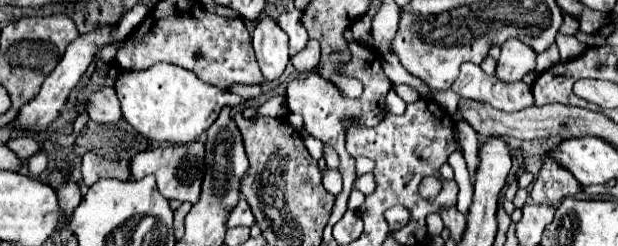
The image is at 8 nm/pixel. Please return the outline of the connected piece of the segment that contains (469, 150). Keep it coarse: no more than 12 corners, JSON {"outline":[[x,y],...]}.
{"outline":[[465,121],[455,124],[471,178],[479,165],[477,133]]}

